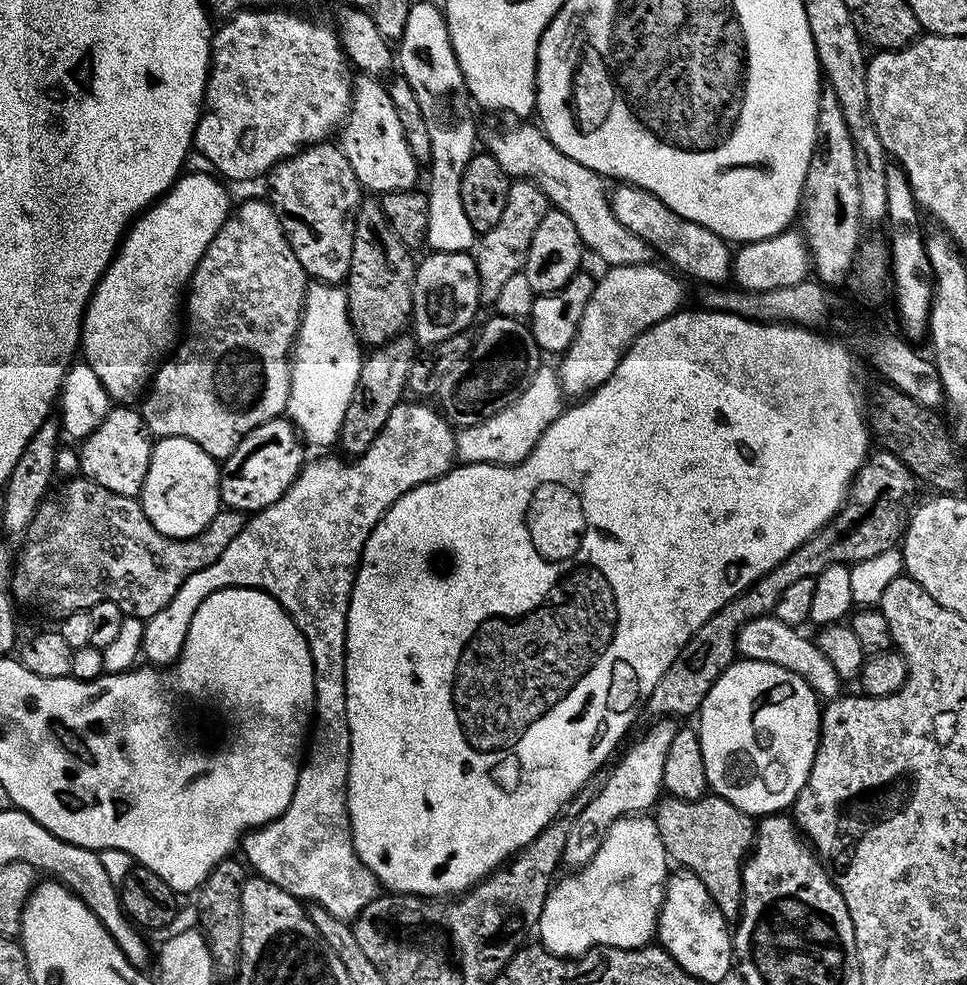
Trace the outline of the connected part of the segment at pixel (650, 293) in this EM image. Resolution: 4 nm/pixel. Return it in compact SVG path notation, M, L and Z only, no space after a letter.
M656 262L638 265L618 265L609 267L604 277L599 277L594 286L594 294L590 294L590 302L586 302L586 310L582 310L582 322L578 322L578 330L574 342L568 351L559 357L560 390L565 397L583 398L596 391L606 383L610 374L618 366L620 359L628 352L628 348L646 330L650 330L658 322L670 318L681 311L684 300L684 284L675 271L667 267L659 268Z

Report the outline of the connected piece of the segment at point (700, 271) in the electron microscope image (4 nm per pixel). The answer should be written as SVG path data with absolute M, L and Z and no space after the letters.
M623 182L615 186L617 188L611 189L610 197L612 212L617 216L618 222L633 231L638 238L644 239L657 257L665 256L669 260L667 263L677 273L685 277L693 276L694 279L701 280L700 284L704 286L720 286L731 277L734 252L729 241L714 234L714 230L706 230L706 226L698 226L698 222L682 218L682 214L670 210L666 202L662 202L653 192L648 192L645 188L637 188L634 184Z

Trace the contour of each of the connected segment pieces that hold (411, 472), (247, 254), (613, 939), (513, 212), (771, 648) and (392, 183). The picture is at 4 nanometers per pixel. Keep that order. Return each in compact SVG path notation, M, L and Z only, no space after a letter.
M402 402L398 406L394 406L394 410L390 410L390 418L386 418L386 426L378 434L378 438L374 438L374 442L370 442L370 446L366 451L360 453L359 456L348 459L343 455L340 456L316 456L305 459L304 465L301 466L299 474L294 478L294 482L286 490L286 494L282 494L282 498L278 498L278 502L274 502L270 506L266 506L261 512L253 512L245 519L244 529L242 534L238 534L238 538L234 538L234 542L230 542L230 546L226 546L226 550L222 553L222 558L218 558L218 562L214 562L210 566L206 566L202 570L198 570L194 574L190 574L190 578L186 578L186 582L182 582L182 586L178 590L178 594L174 594L174 598L170 598L170 602L162 610L158 610L158 614L147 617L144 626L144 643L142 649L143 659L149 665L161 666L160 664L171 665L180 656L182 646L186 642L186 634L190 630L190 622L194 618L194 614L198 610L198 606L210 594L214 594L223 588L260 588L266 594L272 597L282 605L290 614L290 618L298 626L298 630L302 630L302 634L308 643L308 649L312 655L312 665L314 666L314 674L316 675L316 706L314 709L314 731L310 736L310 743L306 748L306 759L301 763L300 773L298 774L298 782L296 789L292 795L290 806L279 816L278 819L270 821L262 828L257 828L245 835L242 840L242 852L244 848L243 859L250 865L252 863L251 871L255 875L262 876L264 879L274 882L282 890L286 890L290 895L296 897L301 902L311 902L318 906L326 906L326 910L330 910L330 914L334 914L340 920L349 922L355 921L356 917L360 915L360 911L369 904L370 901L375 900L378 895L378 885L376 876L363 862L356 857L354 850L354 842L352 841L352 827L350 826L350 818L348 817L348 767L350 766L350 730L348 729L348 715L346 714L346 634L348 633L348 607L350 606L350 598L352 597L352 587L356 581L356 571L360 568L360 559L364 553L366 542L370 538L370 534L374 530L374 526L386 514L386 510L390 510L390 506L394 502L398 502L398 498L402 498L402 494L406 494L410 490L414 490L420 484L425 484L431 480L437 480L439 476L443 476L449 468L453 467L456 460L456 437L453 429L450 427L449 421L435 407L427 408L427 403L412 402L416 404L408 404L409 402Z
M264 199L248 200L237 208L235 205L234 211L224 221L224 225L218 230L210 246L206 246L192 275L192 283L186 289L186 327L183 329L182 339L171 355L157 368L150 387L139 401L138 411L149 433L156 438L161 436L190 438L190 442L198 442L198 446L202 446L202 450L206 450L206 454L210 454L213 460L223 462L232 453L234 446L238 446L238 442L242 442L242 438L250 434L250 430L262 426L262 422L267 420L283 417L288 406L288 391L292 385L289 356L294 348L296 332L300 329L300 318L304 315L304 297L308 294L309 283L310 277L304 271L302 262L298 262L288 236L284 233L284 227L280 225L280 213L272 207L271 203Z
M651 815L623 816L614 822L594 858L590 858L583 868L567 874L569 876L561 875L549 888L540 915L538 940L548 951L556 956L575 958L583 956L591 948L643 948L655 937L656 916L664 901L664 882L670 875L670 861Z
M526 179L511 181L502 218L495 223L493 229L481 235L474 245L481 305L494 303L507 290L508 283L523 273L524 263L530 254L530 242L534 242L534 230L538 230L538 225L542 218L546 218L549 210L549 200L539 185Z
M775 614L754 618L746 622L746 626L742 626L742 630L736 636L736 650L745 660L770 662L774 666L782 666L798 674L798 678L805 680L815 690L821 701L837 699L842 692L840 676L837 675L834 666L830 666L830 662L827 661L815 641L809 637L807 640L802 633L800 628L786 626L786 622L779 620Z
M360 74L352 86L352 106L343 125L344 156L350 162L354 174L369 193L406 192L413 187L418 165L410 146L406 146L406 134L402 134L402 122L398 122L398 110L390 102L387 87L375 76Z

